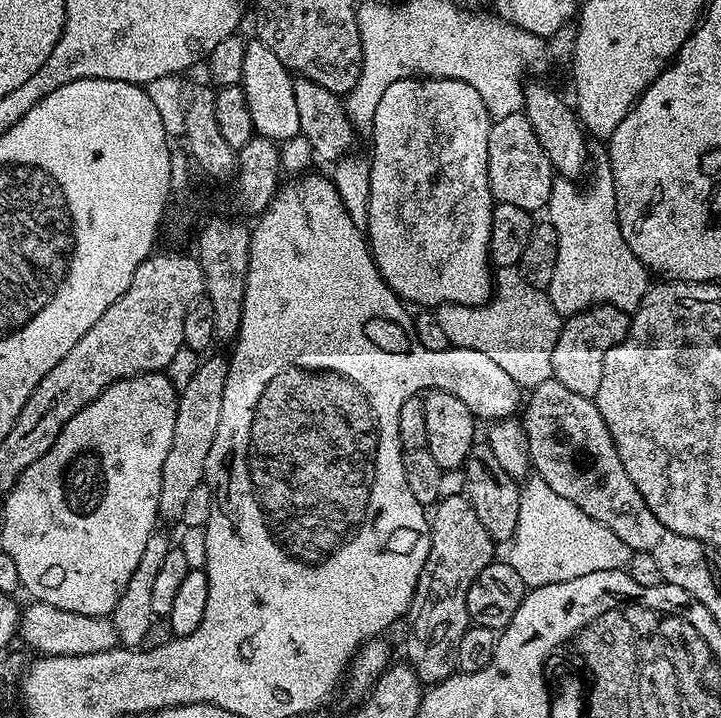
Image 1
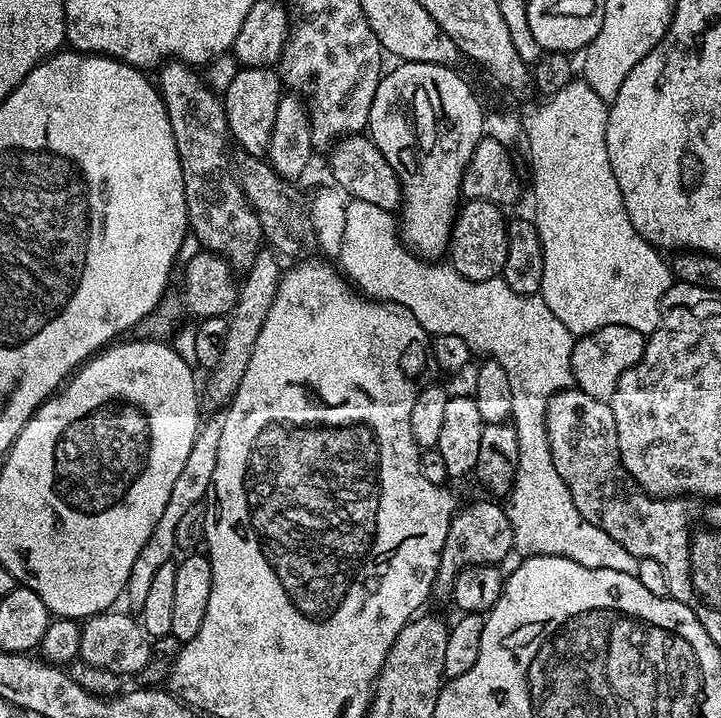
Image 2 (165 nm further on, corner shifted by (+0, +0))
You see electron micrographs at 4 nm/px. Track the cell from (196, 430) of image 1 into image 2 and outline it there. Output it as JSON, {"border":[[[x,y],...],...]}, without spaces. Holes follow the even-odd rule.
{"border":[[[262,250],[254,258],[254,266],[250,266],[243,273],[244,280],[242,276],[236,290],[236,304],[227,317],[226,343],[222,350],[222,358],[218,366],[207,373],[208,381],[205,384],[203,381],[202,384],[202,404],[205,409],[223,409],[232,403],[232,396],[238,390],[238,382],[242,382],[242,374],[246,374],[254,342],[258,342],[258,334],[262,334],[266,314],[270,314],[270,306],[274,306],[282,275],[279,262],[281,263],[275,251]]]}

